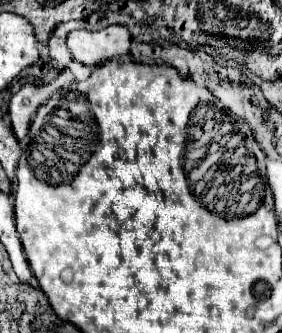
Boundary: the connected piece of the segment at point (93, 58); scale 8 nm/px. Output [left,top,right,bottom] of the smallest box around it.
[68,25,130,65]

